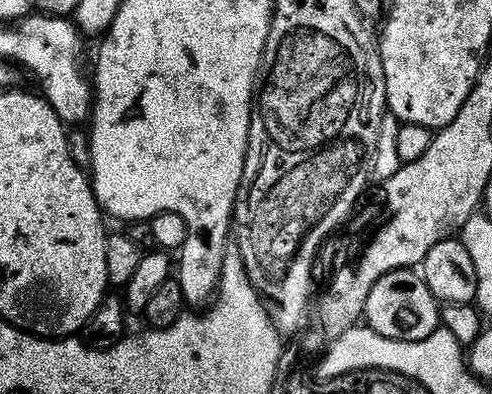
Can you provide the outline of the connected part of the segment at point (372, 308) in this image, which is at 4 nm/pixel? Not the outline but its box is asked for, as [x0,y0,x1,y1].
[364,269,440,341]

